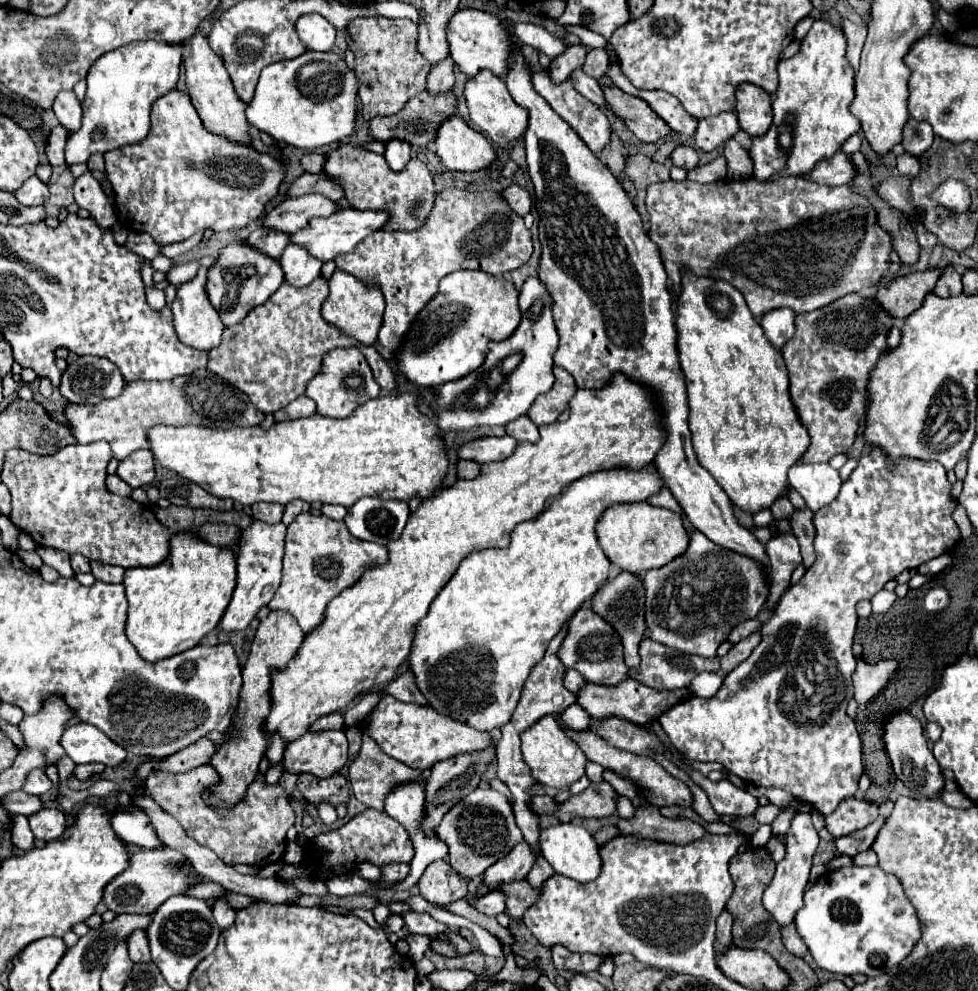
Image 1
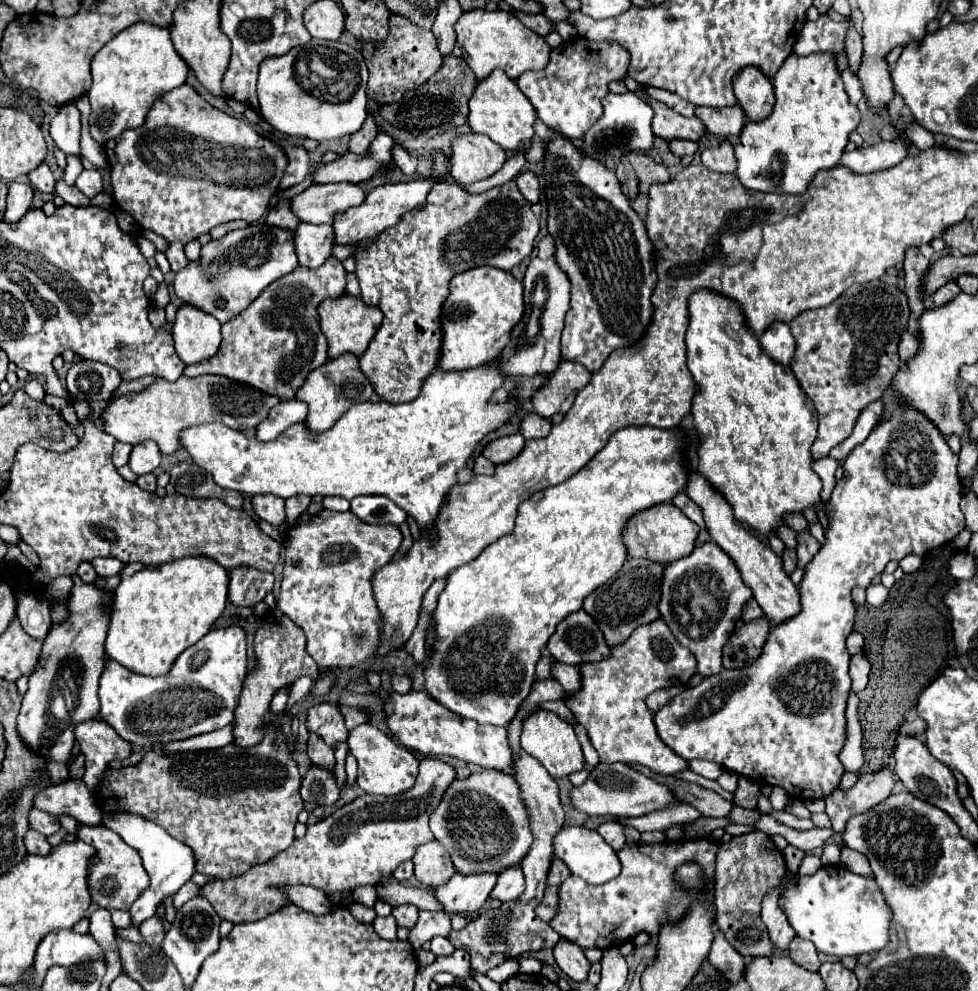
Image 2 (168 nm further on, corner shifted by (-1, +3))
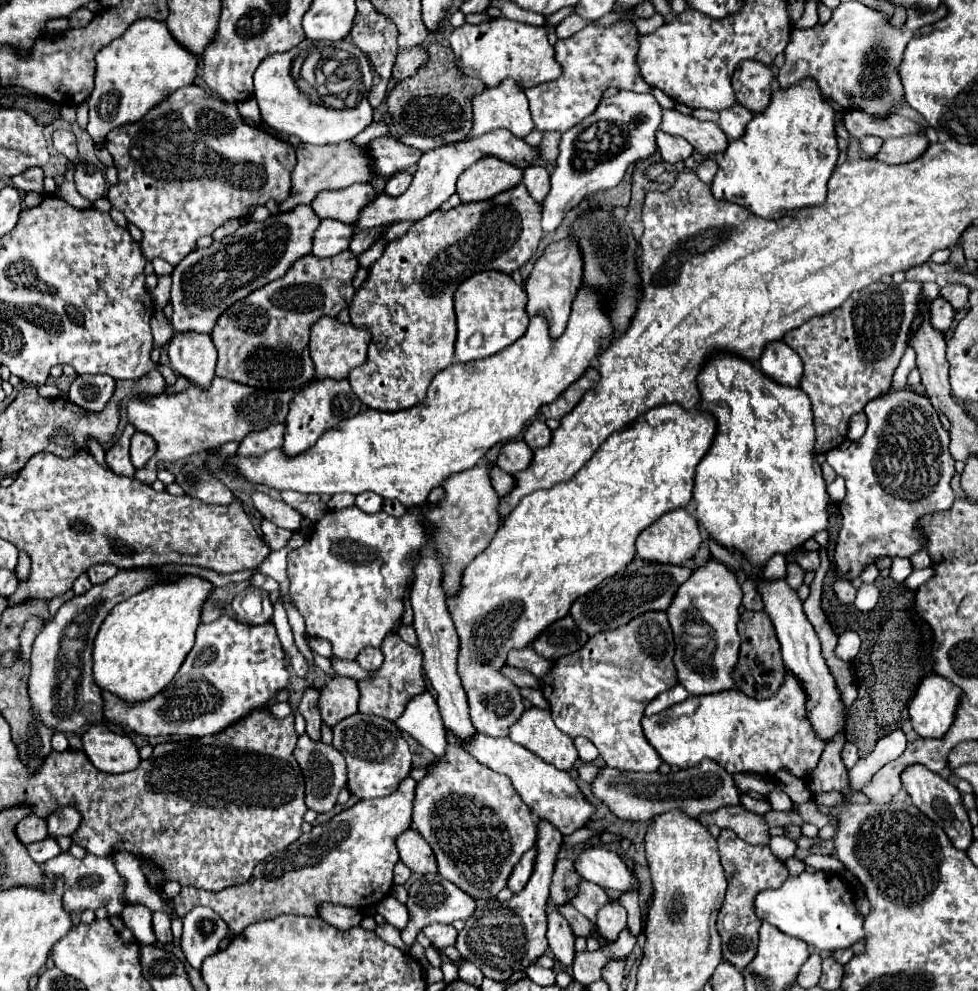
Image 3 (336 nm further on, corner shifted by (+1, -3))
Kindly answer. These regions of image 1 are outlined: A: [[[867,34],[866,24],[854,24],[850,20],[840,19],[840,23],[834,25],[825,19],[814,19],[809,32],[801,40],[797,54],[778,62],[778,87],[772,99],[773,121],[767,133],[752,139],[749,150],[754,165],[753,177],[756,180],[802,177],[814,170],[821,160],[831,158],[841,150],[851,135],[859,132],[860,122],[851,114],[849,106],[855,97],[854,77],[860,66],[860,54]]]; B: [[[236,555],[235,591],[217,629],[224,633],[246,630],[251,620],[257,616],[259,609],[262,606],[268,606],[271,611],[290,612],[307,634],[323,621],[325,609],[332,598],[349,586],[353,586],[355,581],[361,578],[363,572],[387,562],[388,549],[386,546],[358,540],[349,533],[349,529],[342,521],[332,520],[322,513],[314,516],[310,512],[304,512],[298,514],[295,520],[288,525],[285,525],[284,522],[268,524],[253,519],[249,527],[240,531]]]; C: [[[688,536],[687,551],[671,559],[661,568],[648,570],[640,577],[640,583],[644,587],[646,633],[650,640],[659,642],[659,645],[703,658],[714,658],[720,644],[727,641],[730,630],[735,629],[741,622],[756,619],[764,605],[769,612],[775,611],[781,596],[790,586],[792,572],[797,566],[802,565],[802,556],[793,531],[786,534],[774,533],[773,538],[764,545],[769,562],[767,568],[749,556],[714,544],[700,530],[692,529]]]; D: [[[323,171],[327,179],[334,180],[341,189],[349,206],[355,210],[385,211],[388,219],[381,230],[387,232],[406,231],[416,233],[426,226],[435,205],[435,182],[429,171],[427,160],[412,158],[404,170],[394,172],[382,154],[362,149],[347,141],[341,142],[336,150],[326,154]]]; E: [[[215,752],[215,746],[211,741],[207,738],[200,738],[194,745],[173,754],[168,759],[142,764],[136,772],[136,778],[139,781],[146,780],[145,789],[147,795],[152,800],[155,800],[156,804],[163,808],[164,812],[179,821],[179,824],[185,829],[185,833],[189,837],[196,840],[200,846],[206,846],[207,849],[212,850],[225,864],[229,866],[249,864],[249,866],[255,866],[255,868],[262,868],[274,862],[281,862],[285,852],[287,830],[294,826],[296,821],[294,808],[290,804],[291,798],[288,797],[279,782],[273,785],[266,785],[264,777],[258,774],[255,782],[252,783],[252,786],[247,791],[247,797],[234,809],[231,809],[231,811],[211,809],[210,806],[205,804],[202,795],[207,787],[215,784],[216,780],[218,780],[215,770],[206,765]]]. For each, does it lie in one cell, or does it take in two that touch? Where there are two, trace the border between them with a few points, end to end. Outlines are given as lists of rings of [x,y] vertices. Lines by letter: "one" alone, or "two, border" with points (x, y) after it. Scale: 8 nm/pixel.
A: two, border (839, 23), (846, 37), (845, 54), (855, 71)
B: two, border (288, 525), (283, 544), (280, 582), (267, 605)
C: two, border (767, 568), (771, 585), (764, 604)
D: one
E: two, border (205, 765), (201, 764), (184, 772), (153, 770), (145, 779)

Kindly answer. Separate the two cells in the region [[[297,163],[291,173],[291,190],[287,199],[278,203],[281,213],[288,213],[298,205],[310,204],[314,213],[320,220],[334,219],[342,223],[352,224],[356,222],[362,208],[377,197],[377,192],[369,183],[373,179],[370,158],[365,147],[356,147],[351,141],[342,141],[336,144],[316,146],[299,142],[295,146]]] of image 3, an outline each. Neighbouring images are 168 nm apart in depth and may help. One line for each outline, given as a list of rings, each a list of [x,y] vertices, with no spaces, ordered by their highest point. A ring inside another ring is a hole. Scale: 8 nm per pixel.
[[[342,141],[336,144],[316,146],[307,143],[299,142],[295,146],[297,163],[291,173],[291,190],[287,199],[278,203],[281,213],[288,213],[298,207],[298,205],[307,205],[317,197],[317,193],[325,190],[338,190],[354,183],[367,183],[373,179],[371,174],[372,168],[370,158],[366,152],[365,147],[356,147],[351,141]]]
[[[354,183],[338,190],[325,190],[317,193],[310,207],[320,220],[334,219],[342,223],[356,222],[362,208],[377,197],[371,183]]]

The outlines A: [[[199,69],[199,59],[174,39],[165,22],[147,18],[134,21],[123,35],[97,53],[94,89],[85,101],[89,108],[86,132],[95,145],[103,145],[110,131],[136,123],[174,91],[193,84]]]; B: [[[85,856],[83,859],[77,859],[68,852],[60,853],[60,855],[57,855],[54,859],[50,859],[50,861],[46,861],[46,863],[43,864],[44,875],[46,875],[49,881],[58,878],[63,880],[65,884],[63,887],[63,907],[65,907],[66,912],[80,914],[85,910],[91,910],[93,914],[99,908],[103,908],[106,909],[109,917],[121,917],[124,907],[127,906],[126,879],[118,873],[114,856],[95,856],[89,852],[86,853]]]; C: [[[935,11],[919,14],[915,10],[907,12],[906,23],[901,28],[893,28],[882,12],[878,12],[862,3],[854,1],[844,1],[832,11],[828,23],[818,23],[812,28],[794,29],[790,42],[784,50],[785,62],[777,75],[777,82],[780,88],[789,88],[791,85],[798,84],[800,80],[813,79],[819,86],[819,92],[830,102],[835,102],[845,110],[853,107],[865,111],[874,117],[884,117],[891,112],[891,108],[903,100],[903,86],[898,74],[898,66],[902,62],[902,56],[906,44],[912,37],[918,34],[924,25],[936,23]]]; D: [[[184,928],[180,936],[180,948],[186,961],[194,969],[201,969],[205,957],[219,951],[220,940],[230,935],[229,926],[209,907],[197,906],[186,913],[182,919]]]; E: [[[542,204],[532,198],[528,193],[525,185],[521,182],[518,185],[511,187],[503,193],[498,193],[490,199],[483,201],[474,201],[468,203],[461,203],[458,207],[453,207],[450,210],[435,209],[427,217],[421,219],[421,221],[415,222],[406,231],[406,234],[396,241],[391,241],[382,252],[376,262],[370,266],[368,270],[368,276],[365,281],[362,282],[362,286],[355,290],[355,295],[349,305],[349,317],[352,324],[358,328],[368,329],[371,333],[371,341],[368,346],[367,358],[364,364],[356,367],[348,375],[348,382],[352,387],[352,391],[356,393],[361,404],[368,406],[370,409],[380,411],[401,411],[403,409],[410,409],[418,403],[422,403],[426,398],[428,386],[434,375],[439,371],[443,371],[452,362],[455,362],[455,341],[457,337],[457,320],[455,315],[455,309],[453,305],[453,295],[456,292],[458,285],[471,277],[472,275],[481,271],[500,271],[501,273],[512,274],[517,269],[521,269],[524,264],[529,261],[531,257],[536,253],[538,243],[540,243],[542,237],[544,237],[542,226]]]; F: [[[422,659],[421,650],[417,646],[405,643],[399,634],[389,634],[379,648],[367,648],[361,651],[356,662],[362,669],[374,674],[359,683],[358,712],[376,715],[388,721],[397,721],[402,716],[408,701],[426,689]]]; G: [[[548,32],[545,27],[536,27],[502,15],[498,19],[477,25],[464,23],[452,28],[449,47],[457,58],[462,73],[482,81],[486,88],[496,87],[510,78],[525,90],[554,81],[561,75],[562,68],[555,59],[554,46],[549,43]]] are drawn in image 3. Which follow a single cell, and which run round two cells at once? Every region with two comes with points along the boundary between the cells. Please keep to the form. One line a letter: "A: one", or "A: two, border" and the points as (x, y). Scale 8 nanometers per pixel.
A: one
B: one
C: one
D: one
E: one
F: two, border (380, 648), (383, 660), (373, 672)
G: one

